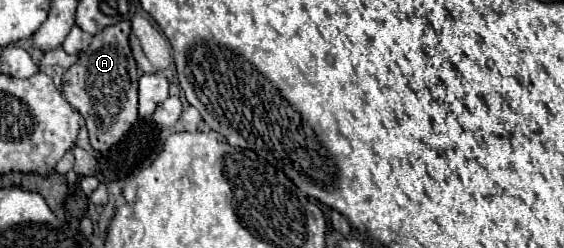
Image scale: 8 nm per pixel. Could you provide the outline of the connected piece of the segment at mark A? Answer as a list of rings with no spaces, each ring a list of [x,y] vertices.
[[[121,21],[99,31],[79,61],[63,75],[63,95],[85,119],[89,139],[95,151],[107,151],[137,121],[137,65],[129,47],[131,23]]]

